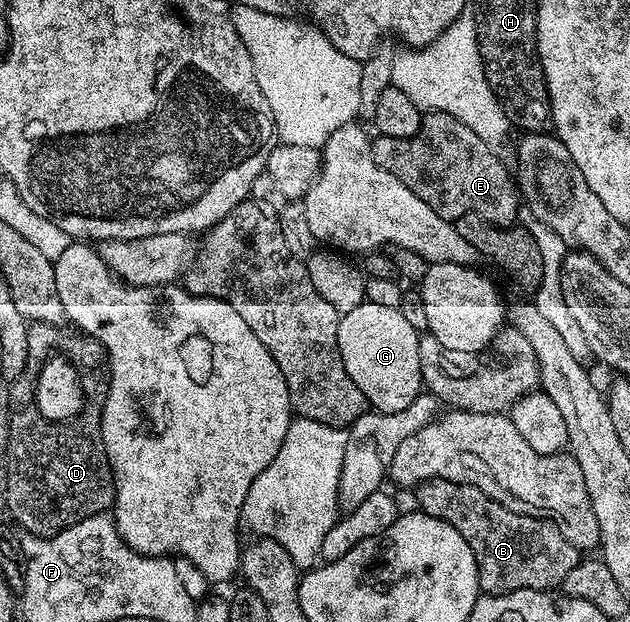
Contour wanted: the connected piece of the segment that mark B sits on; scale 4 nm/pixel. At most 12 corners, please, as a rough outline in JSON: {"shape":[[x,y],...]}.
{"shape":[[470,484],[415,487],[462,532],[484,594],[556,590],[582,561],[551,522]]}

